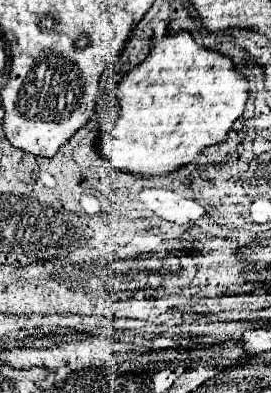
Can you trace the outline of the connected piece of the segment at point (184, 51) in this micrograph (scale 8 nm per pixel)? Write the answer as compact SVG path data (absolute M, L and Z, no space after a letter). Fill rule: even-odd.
M188 32L176 36L164 36L150 56L128 72L116 86L116 100L120 104L118 116L110 116L100 128L98 154L110 162L114 172L130 172L142 178L166 176L182 166L194 162L204 148L226 140L232 124L242 116L248 100L248 80L236 72L232 60L220 52L204 50L196 46Z

